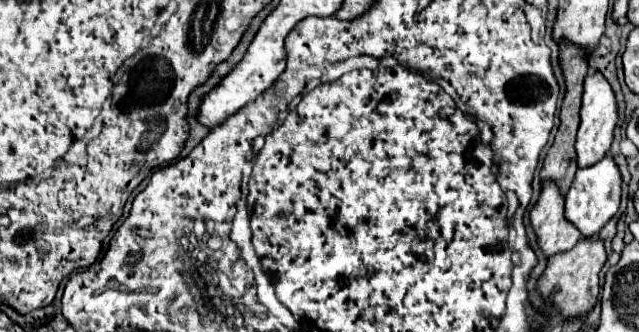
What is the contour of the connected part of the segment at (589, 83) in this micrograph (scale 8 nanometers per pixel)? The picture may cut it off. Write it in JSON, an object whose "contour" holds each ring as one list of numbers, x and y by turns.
{"contour":[[594,71,592,75,586,75,584,79,584,99,582,99,580,119,582,121,578,129,578,141,576,141,578,167,590,167,608,153,612,137,614,137,614,127,618,123,618,103,616,103,614,91,600,71]]}

